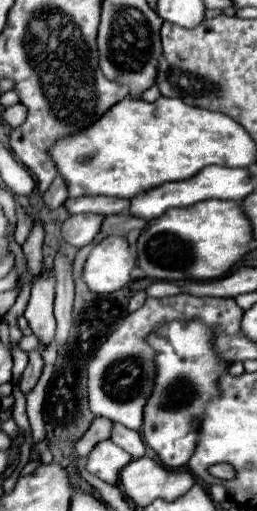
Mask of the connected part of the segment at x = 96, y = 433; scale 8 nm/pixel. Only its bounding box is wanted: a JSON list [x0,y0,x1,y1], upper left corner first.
[74,418,112,456]

